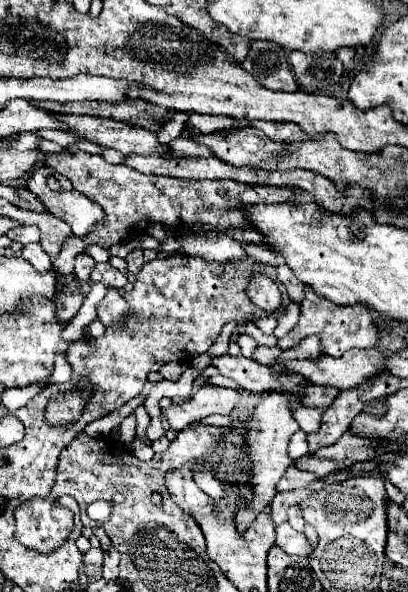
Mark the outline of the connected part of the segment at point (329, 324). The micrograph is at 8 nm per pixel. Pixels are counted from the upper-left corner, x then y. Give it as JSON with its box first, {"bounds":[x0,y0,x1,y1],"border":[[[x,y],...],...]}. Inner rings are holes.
{"bounds":[277,285,377,353],"border":[[[307,285],[305,287],[305,299],[301,303],[299,323],[285,337],[281,337],[277,345],[281,349],[289,349],[289,347],[295,347],[301,339],[305,339],[309,335],[319,335],[319,337],[327,339],[333,333],[339,333],[339,353],[345,351],[345,341],[347,341],[347,351],[349,349],[361,349],[361,347],[369,349],[377,341],[377,329],[375,329],[375,325],[371,321],[371,313],[369,313],[367,305],[351,305],[351,307],[333,305],[329,299],[313,293],[313,289],[309,289],[309,285]],[[347,333],[349,333],[349,339],[347,339]]]}

